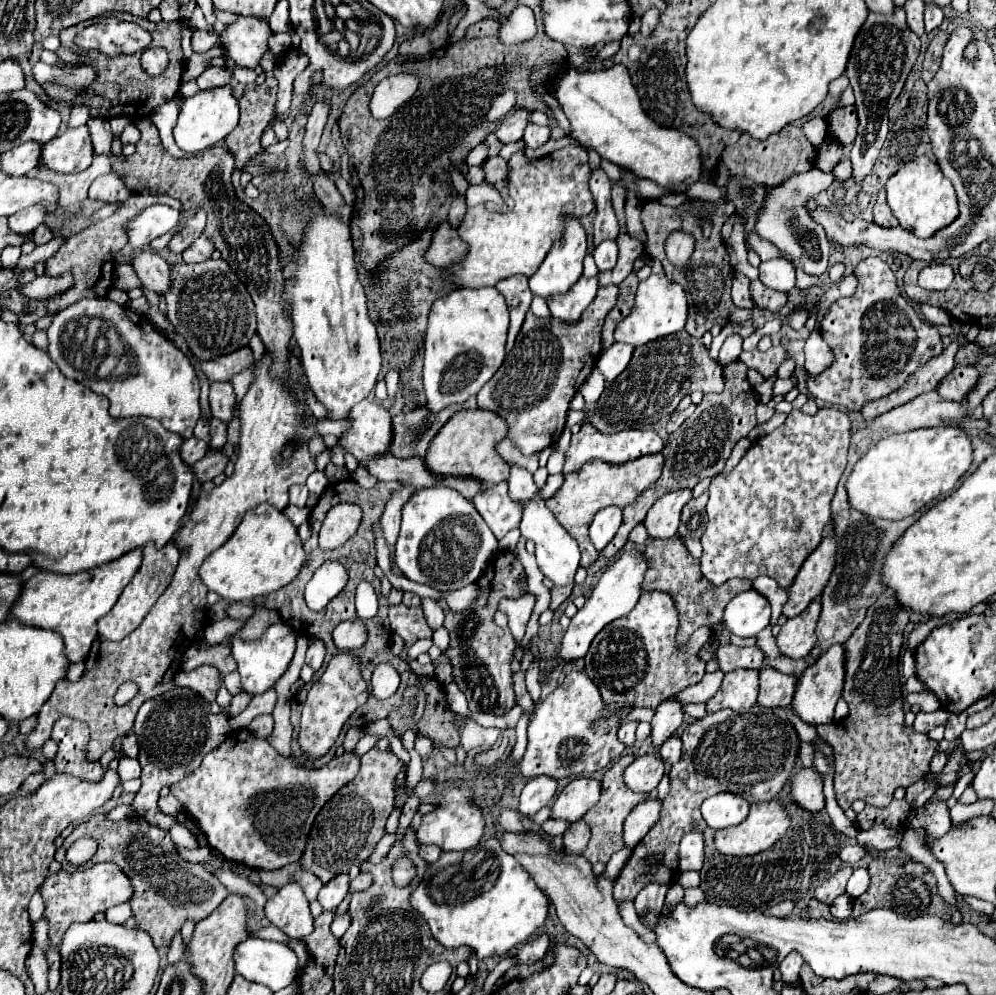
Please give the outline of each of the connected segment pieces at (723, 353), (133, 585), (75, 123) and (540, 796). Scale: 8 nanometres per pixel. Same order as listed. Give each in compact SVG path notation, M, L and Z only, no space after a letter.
M730 335L730 337L724 341L717 361L722 367L726 367L728 363L736 361L736 359L740 357L740 353L742 353L742 337L740 337L740 335Z
M172 541L162 551L154 551L154 543L146 543L146 547L142 547L142 565L138 567L132 581L124 587L124 591L122 591L120 599L116 601L116 605L112 607L112 611L98 621L98 635L108 641L122 641L126 635L130 635L142 623L146 613L154 607L158 597L170 585L178 559L180 559L180 551L174 547Z
M74 107L72 113L70 113L68 127L70 127L70 129L80 127L80 125L86 125L86 121L88 121L88 111L86 111L86 107Z
M534 777L530 779L520 795L520 813L522 815L534 815L534 811L540 811L546 807L552 797L556 795L558 781L552 777Z

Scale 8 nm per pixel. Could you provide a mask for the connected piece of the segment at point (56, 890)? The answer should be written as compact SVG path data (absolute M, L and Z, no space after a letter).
M96 863L84 871L74 871L74 873L66 873L66 871L58 871L58 873L50 873L46 877L46 881L40 887L46 911L44 917L50 923L50 933L48 933L48 941L52 947L60 947L66 929L72 923L86 923L92 921L96 913L104 913L106 909L120 905L120 903L128 903L134 895L134 887L128 879L126 873L122 873L122 869L114 863Z

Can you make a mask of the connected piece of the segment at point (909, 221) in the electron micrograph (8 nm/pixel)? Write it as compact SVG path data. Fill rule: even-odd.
M924 155L906 163L898 173L894 173L886 181L886 191L888 205L894 217L900 221L900 227L912 231L920 239L932 237L958 217L958 201L952 183L942 175L940 167Z

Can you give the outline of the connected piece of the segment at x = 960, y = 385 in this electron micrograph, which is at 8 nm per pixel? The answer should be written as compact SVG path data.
M956 363L954 369L936 387L936 391L944 399L962 403L962 395L966 395L966 391L970 391L970 387L976 383L976 379L978 379L978 369L974 365L960 365L960 363Z

